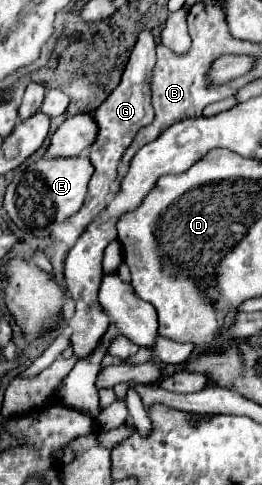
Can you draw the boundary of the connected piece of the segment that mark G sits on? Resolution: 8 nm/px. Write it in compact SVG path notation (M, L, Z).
M141 32L131 56L129 56L129 62L123 70L119 86L95 110L99 134L89 150L89 158L91 158L91 164L95 166L95 174L89 182L89 192L87 192L83 208L75 216L71 216L71 222L79 228L79 232L85 228L85 224L93 222L93 218L97 218L97 214L107 206L111 186L117 180L117 166L119 166L121 156L125 154L125 150L133 142L139 128L147 126L153 120L153 106L151 106L153 68L155 68L155 38L151 32Z

